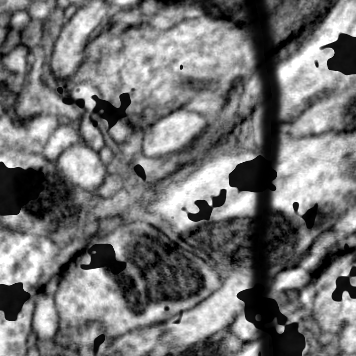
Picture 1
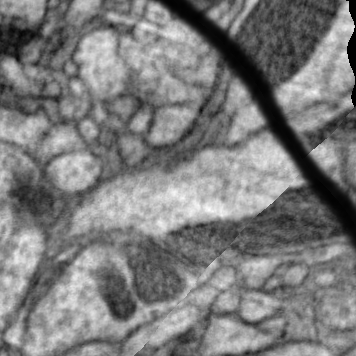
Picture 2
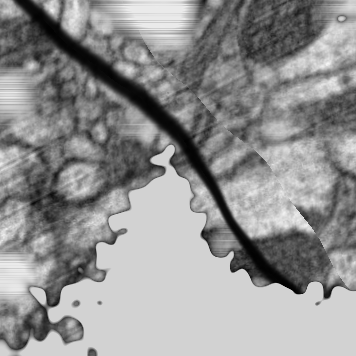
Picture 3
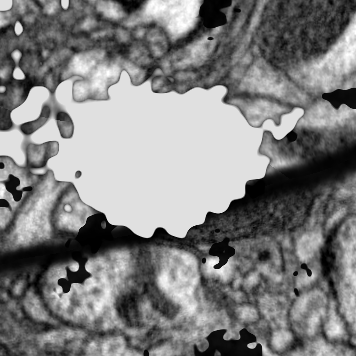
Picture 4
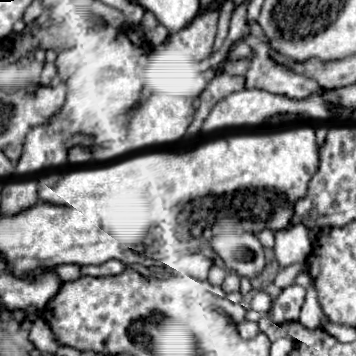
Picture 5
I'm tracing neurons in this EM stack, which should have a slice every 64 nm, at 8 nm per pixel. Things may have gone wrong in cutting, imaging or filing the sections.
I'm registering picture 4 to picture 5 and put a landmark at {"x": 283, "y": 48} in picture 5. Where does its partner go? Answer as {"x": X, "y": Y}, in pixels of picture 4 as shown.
{"x": 286, "y": 59}

